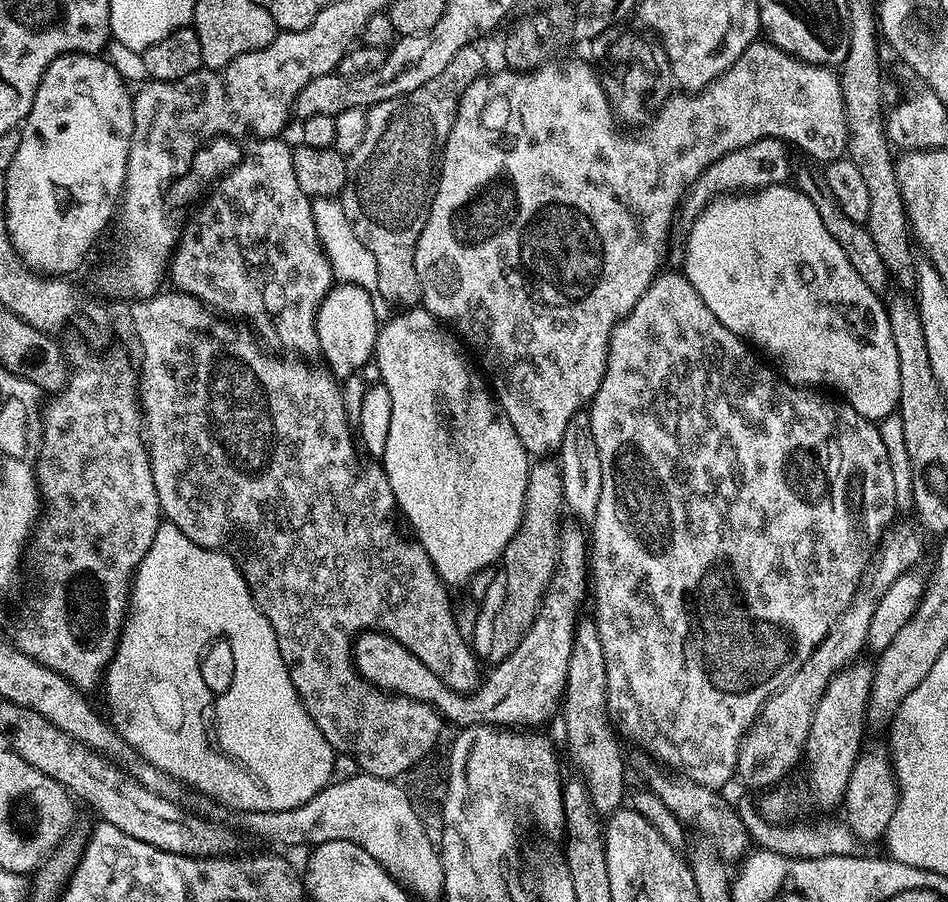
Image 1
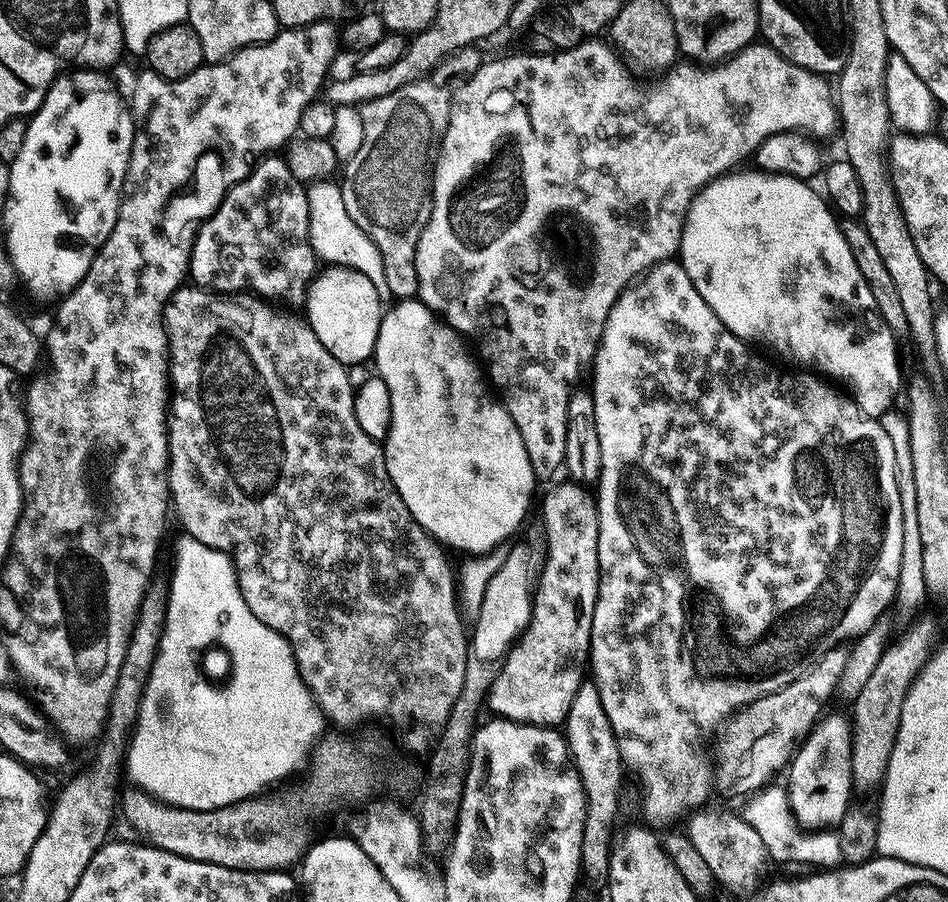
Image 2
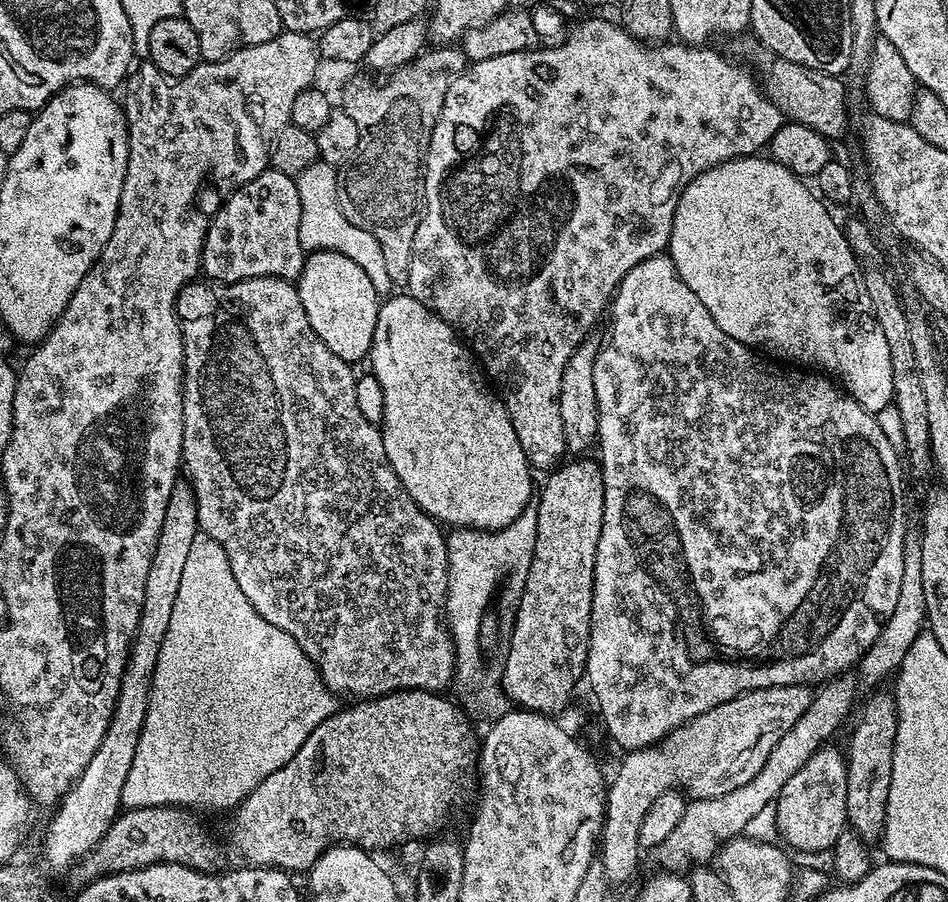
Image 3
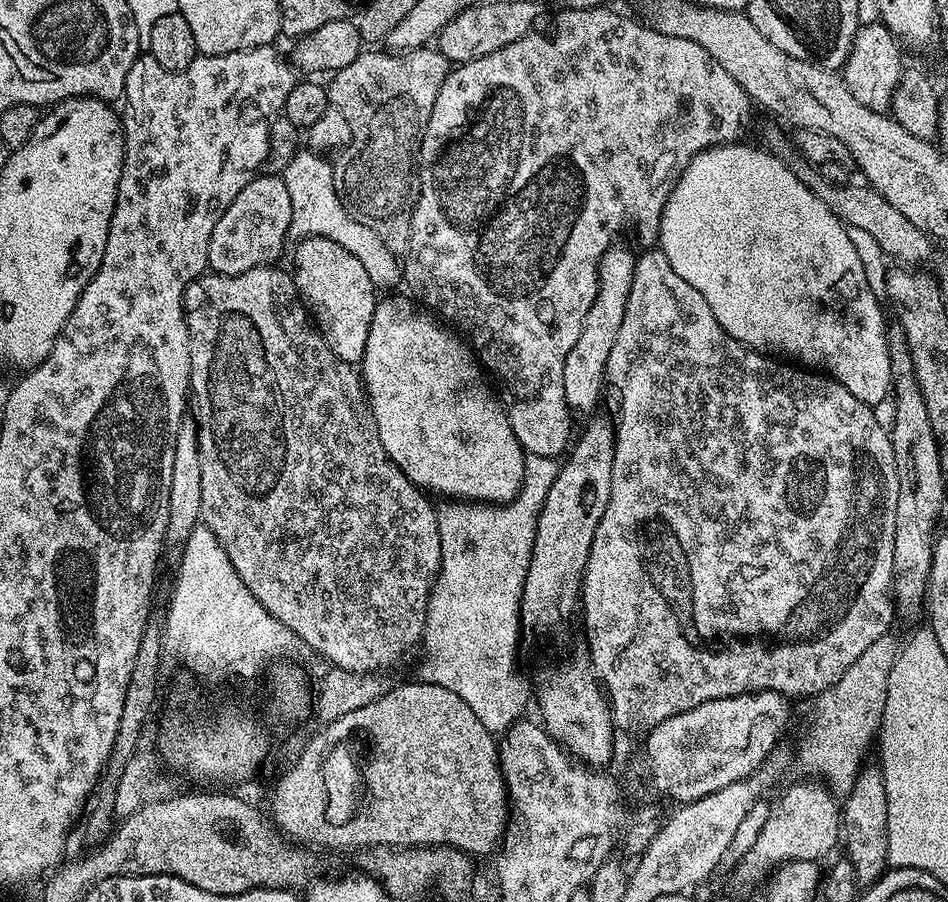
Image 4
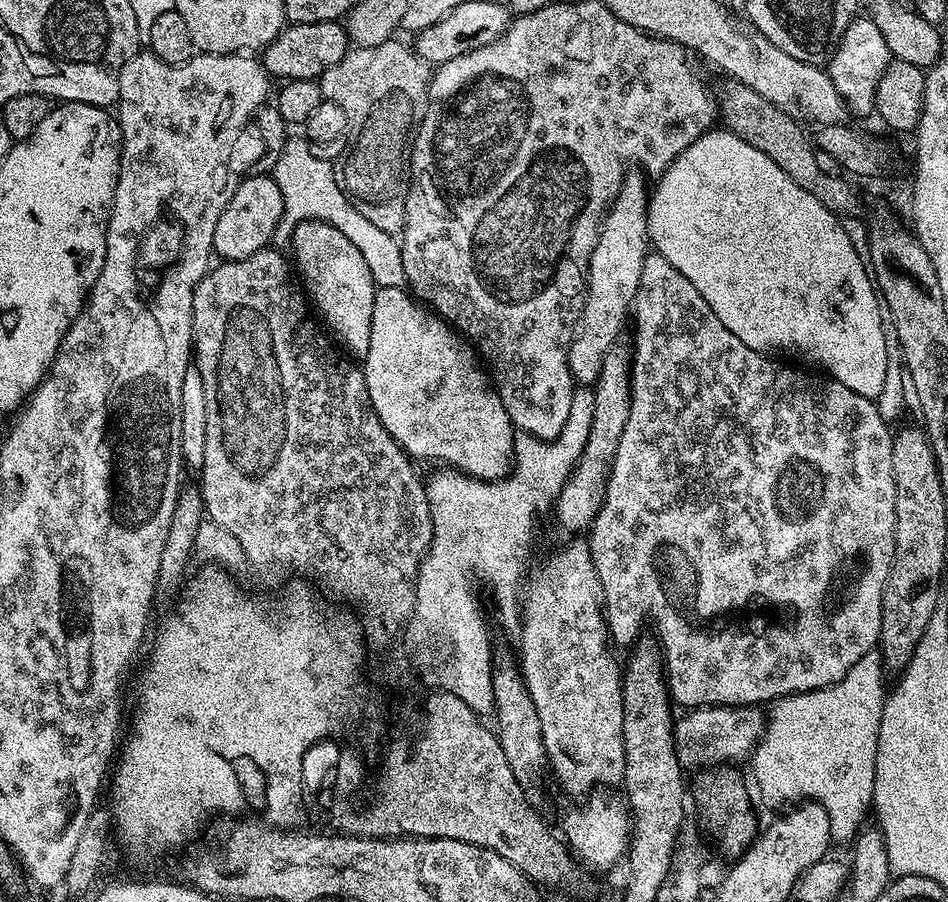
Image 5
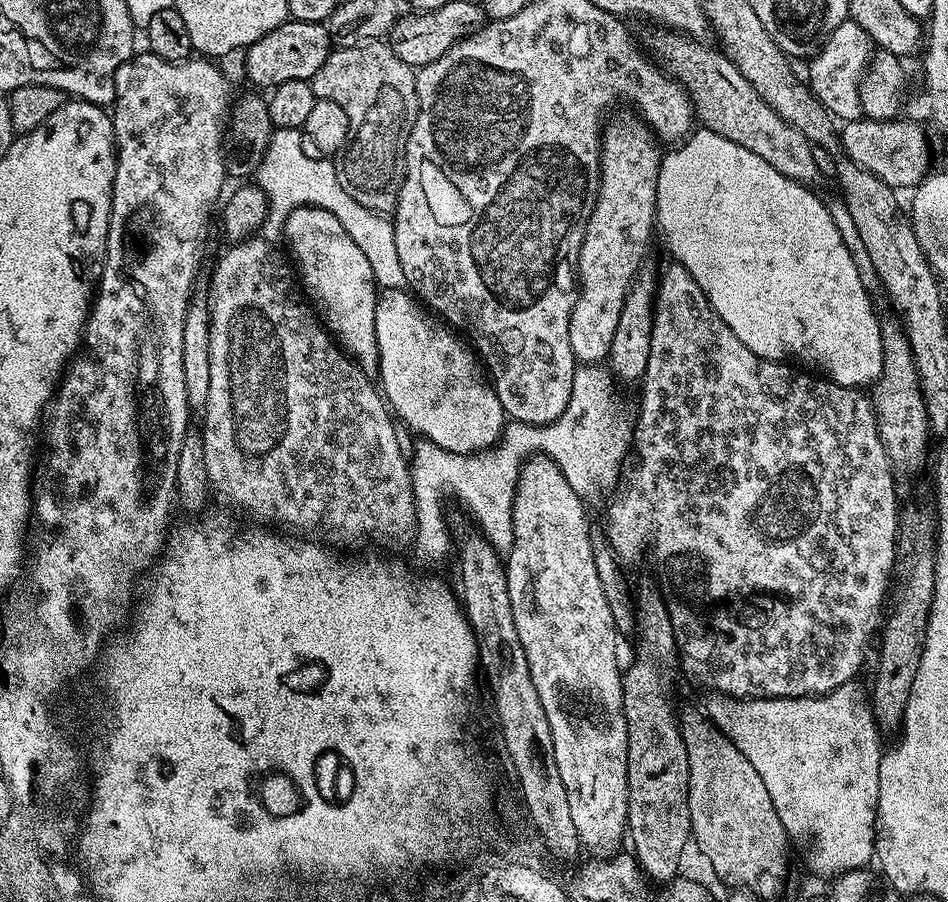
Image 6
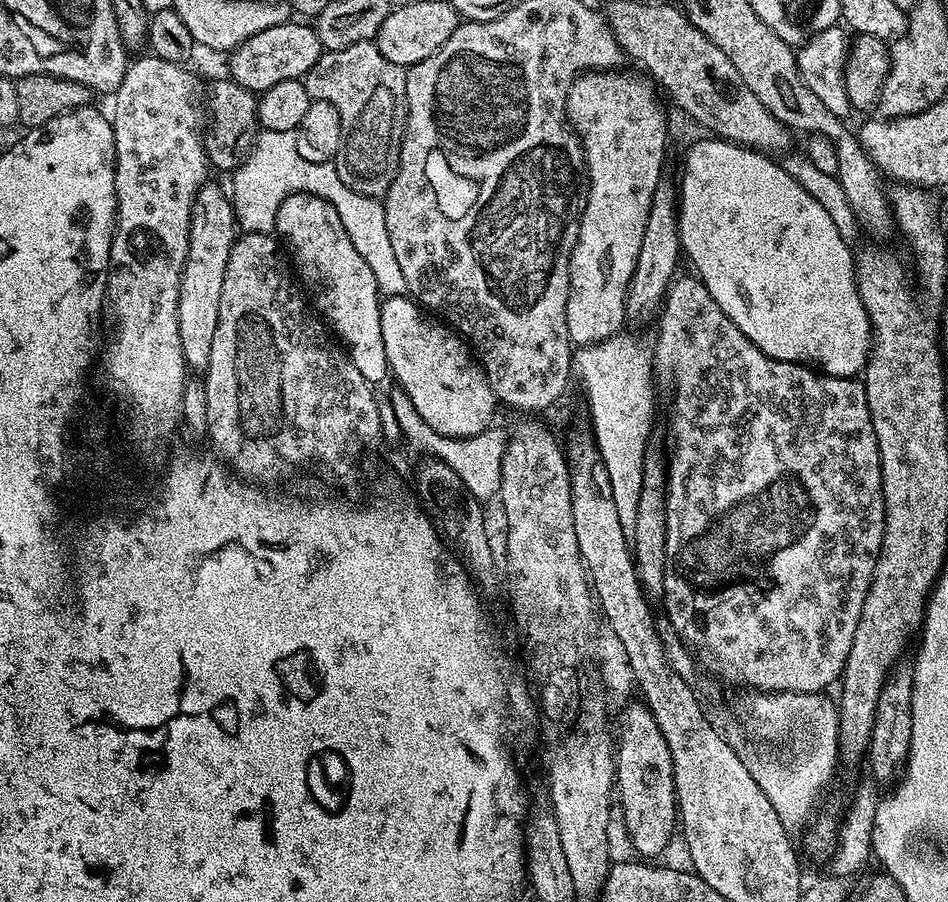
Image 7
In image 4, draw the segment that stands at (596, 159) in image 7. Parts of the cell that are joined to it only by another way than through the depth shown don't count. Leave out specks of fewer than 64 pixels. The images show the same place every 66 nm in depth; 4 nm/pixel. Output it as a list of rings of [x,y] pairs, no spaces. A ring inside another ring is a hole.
[[[620,247],[609,248],[608,253],[600,259],[600,286],[596,301],[586,314],[586,322],[582,322],[582,334],[578,334],[578,342],[574,342],[570,354],[566,354],[563,386],[568,407],[576,414],[592,414],[597,411],[596,403],[600,400],[600,391],[606,388],[606,358],[610,358],[614,338],[618,338],[618,330],[622,330],[622,314],[626,314],[626,298],[630,298],[636,256],[630,249]]]

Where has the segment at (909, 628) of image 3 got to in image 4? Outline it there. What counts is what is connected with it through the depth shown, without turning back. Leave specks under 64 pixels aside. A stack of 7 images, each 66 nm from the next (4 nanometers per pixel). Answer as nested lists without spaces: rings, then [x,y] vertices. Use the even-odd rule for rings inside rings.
[[[889,634],[878,638],[878,642],[873,642],[866,651],[863,652],[862,658],[834,682],[826,691],[815,697],[812,708],[812,721],[808,724],[808,729],[804,732],[804,737],[800,740],[800,749],[795,749],[794,760],[808,778],[819,778],[823,783],[832,789],[837,797],[847,797],[848,791],[854,786],[861,768],[865,767],[866,760],[864,755],[868,752],[868,747],[873,747],[880,731],[880,723],[886,710],[886,689],[890,682],[890,669],[894,667],[898,655],[898,640],[895,635]]]

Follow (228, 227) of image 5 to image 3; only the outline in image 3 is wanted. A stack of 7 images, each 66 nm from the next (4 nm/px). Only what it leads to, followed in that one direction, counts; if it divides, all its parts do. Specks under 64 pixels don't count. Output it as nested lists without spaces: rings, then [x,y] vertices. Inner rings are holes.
[[[269,167],[258,178],[235,189],[232,196],[211,217],[204,249],[200,255],[200,267],[209,281],[233,284],[246,278],[280,276],[283,280],[295,281],[304,265],[305,250],[298,238],[298,222],[302,218],[302,206],[298,202],[298,186],[293,177]]]

